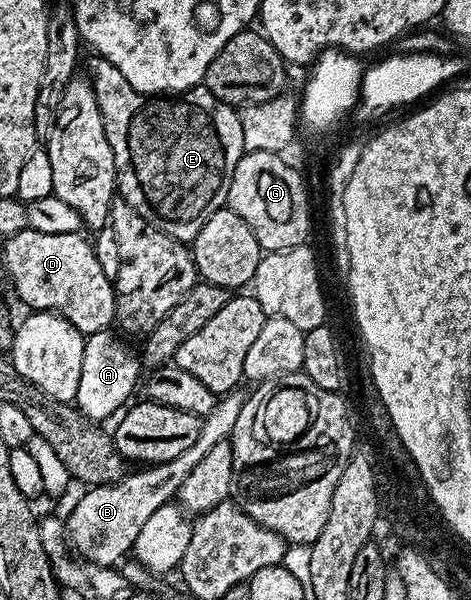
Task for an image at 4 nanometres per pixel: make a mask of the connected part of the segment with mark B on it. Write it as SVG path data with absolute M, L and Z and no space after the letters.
M241 391L218 396L215 407L202 420L199 439L195 439L195 443L183 451L183 455L175 455L175 459L170 461L158 461L152 467L138 468L141 469L138 473L130 472L114 485L86 488L77 506L67 516L68 544L93 564L113 567L128 558L135 539L139 539L139 531L143 531L143 523L147 523L147 519L151 519L159 507L170 504L180 494L183 479L195 471L203 455L207 455L215 443L226 440L232 434L235 419L239 419L239 411L243 411L245 399L246 394Z

